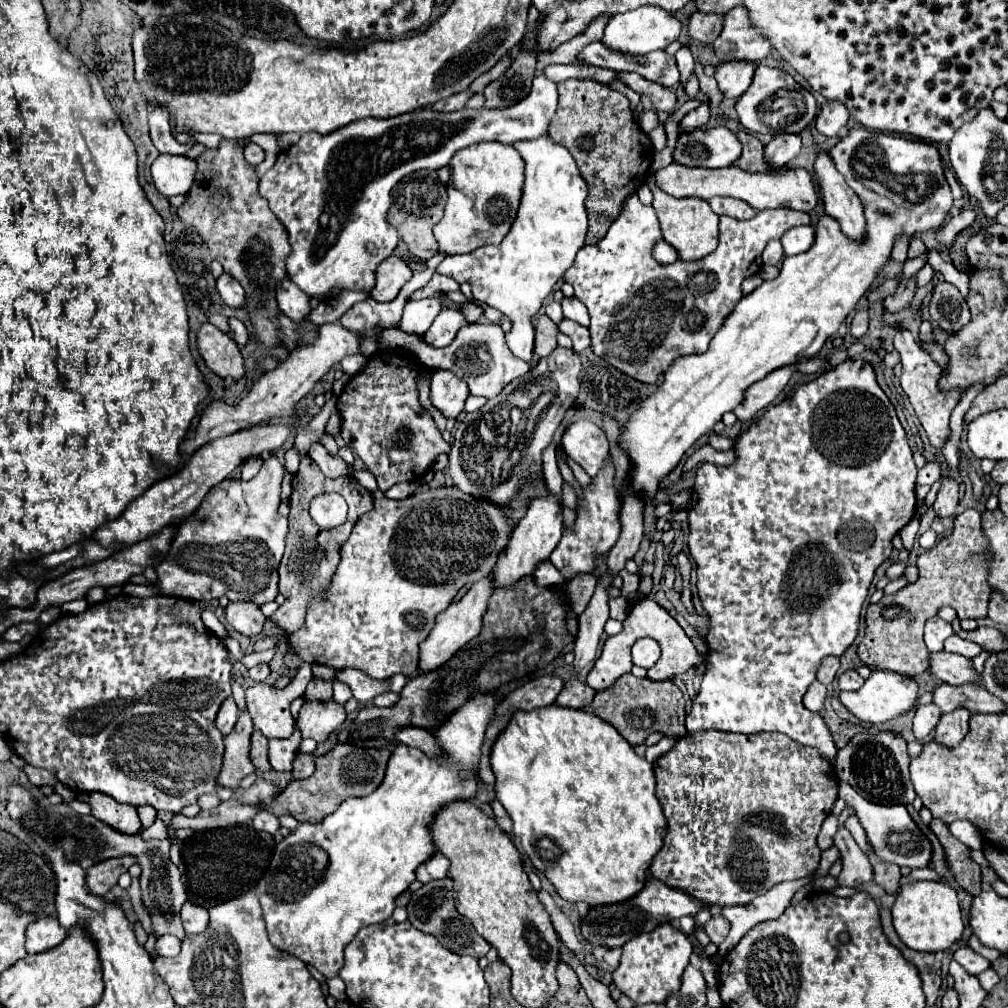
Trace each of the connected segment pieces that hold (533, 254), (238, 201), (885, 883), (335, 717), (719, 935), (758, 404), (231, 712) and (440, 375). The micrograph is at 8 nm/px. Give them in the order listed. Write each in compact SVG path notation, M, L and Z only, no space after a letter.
M548 135L516 141L514 149L526 163L526 181L520 209L508 235L498 247L478 247L468 255L446 257L436 271L452 277L460 285L470 283L474 299L502 311L502 315L512 321L512 331L506 335L510 351L530 363L534 349L534 317L542 301L552 293L556 281L574 263L580 247L584 247L588 229L584 201L588 185L568 149Z
M222 139L218 149L206 149L202 155L196 157L196 181L192 189L186 193L186 203L182 203L176 213L178 219L184 227L190 227L202 237L202 243L210 249L212 257L220 261L224 271L232 275L246 291L246 311L250 315L250 321L254 323L254 331L260 339L260 343L266 349L276 349L280 345L280 323L278 323L278 303L276 303L276 293L274 285L276 281L284 279L288 273L284 273L284 259L290 253L290 243L288 243L288 233L284 231L282 223L272 215L266 199L258 193L258 173L256 167L250 165L244 155L244 145L240 145L236 139Z
M874 861L874 881L884 887L886 893L898 893L900 889L900 867L894 863Z
M304 699L304 705L300 709L298 727L302 731L302 737L312 737L318 743L326 741L328 735L346 719L344 705L330 701L308 701Z
M716 915L716 917L712 917L712 919L706 923L706 933L708 933L710 941L716 943L716 945L720 945L720 943L726 939L728 931L730 931L730 923L728 923L728 919L722 917L722 915Z
M794 365L780 367L780 371L772 371L772 375L766 375L762 381L756 381L752 387L748 387L748 391L744 393L744 403L740 403L740 407L734 409L738 421L750 421L760 409L768 407L784 389L792 373Z
M230 695L230 697L226 697L226 699L224 699L224 703L222 703L220 711L218 711L216 727L220 729L220 733L222 733L222 735L228 735L228 733L232 731L234 723L236 723L236 719L238 719L238 707L236 707L236 703L234 703L232 695Z
M434 369L432 371L432 403L444 413L444 417L458 417L464 407L466 397L470 395L468 385L458 379L452 371Z

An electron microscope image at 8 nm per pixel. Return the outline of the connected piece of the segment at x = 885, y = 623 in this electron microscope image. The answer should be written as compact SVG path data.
M976 509L962 511L954 521L952 533L942 537L932 549L918 555L918 581L868 607L866 633L858 645L858 659L872 669L900 671L912 677L924 673L930 665L928 649L922 639L926 619L934 617L944 605L952 605L960 613L960 619L982 619L988 615L992 589L986 581L986 563L988 541L980 531L980 513Z

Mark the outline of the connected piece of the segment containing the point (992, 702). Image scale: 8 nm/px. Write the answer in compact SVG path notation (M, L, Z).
M944 683L934 689L934 703L942 709L942 713L950 713L960 707L975 714L996 714L1006 711L1006 703L982 685L952 687Z

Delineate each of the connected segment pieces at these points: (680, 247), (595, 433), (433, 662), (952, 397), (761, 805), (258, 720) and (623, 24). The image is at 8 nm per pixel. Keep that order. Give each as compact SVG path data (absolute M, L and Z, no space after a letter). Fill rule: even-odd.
M650 176L647 185L653 193L653 203L658 219L660 219L660 229L662 229L662 239L670 243L682 261L696 261L700 257L706 257L718 247L718 215L710 209L708 201L704 199L676 199L668 197L662 189L656 187L654 178Z
M588 419L574 421L562 435L562 447L590 477L594 477L608 455L610 445L602 427Z
M486 577L480 583L476 583L460 601L452 603L446 611L442 611L436 617L436 625L430 631L430 635L420 643L420 661L418 661L418 673L436 671L442 667L462 645L466 645L470 639L474 639L482 629L482 615L488 605L488 597L492 593L492 579Z
M898 331L896 337L894 337L894 347L896 351L902 355L902 389L906 391L906 395L910 397L910 403L930 439L930 443L942 451L942 445L946 443L948 439L948 433L950 433L950 427L948 427L948 421L950 421L950 413L952 409L956 407L956 403L960 401L960 395L956 395L956 391L944 395L940 389L938 389L938 377L940 377L940 365L914 341L912 333L910 331Z
M698 731L698 733L684 735L684 739L680 739L672 751L662 755L654 763L654 775L658 781L656 797L668 819L668 835L664 837L664 847L654 857L650 871L652 871L652 877L660 879L662 883L666 883L674 889L680 889L680 891L688 891L688 895L696 895L696 899L704 899L706 903L712 903L718 907L730 907L730 905L750 903L754 897L764 895L774 885L778 885L782 881L806 877L818 869L820 849L816 845L816 835L820 831L822 821L830 815L834 801L838 799L838 777L836 777L832 763L828 759L824 759L816 747L796 743L796 741L788 739L788 735L778 735L778 733L742 735L742 733L724 733L724 731Z
M300 665L300 671L292 683L284 689L276 689L268 683L256 683L246 689L248 713L254 727L268 739L288 739L294 731L294 719L290 715L290 703L304 695L308 683L313 678L310 665Z
M638 7L628 13L614 15L604 29L602 43L612 51L620 51L628 55L646 55L656 49L666 49L678 37L680 29L682 29L680 21L668 11L660 7Z

